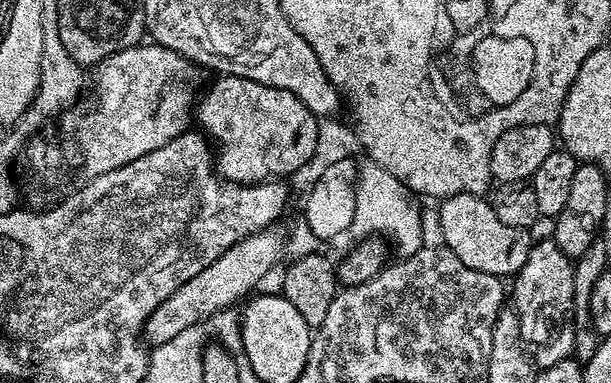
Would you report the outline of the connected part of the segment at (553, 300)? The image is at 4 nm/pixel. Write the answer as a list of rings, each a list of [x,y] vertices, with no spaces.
[[[551,237],[534,242],[523,269],[512,280],[513,287],[511,283],[511,307],[519,319],[533,321],[533,325],[541,319],[565,319],[565,335],[573,332],[573,264]]]

